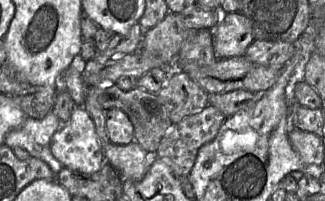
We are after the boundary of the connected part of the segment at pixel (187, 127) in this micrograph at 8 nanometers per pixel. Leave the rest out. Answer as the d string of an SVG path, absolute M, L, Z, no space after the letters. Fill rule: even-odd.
M212 105L183 118L167 130L156 154L171 168L173 175L187 178L199 149L211 142L225 121L224 114Z

